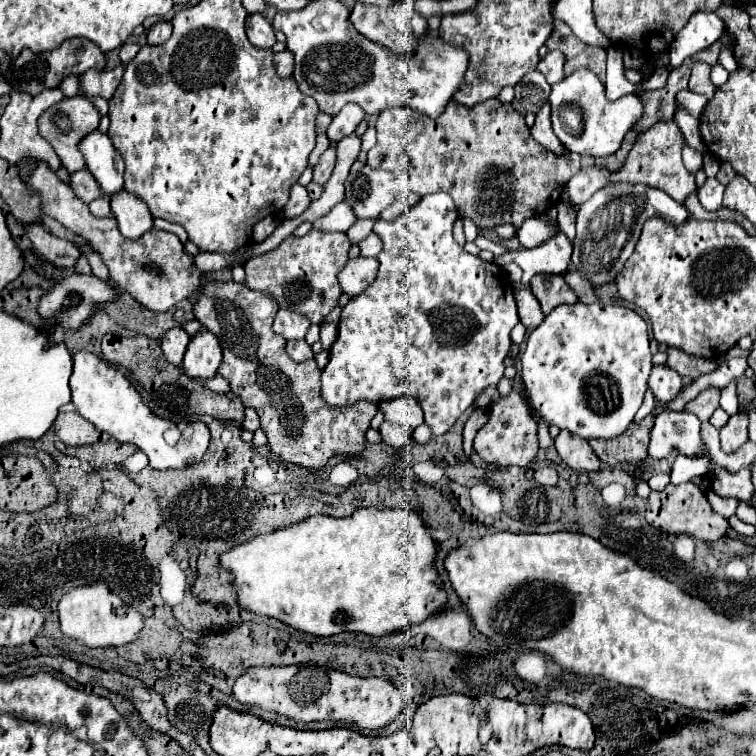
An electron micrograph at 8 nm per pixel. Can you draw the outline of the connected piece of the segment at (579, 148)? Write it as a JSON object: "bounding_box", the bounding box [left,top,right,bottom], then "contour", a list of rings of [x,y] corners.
{"bounding_box":[550,69,626,157],"contour":[[[576,69],[570,77],[556,83],[550,93],[552,105],[552,129],[564,143],[564,147],[578,155],[608,157],[616,153],[626,135],[622,121],[622,101],[608,101],[605,86],[590,69]]]}

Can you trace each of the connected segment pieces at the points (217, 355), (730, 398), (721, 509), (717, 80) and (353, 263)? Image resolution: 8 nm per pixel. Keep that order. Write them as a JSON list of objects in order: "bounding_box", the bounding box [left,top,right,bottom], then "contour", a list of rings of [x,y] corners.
[{"bounding_box":[182,329,222,379],"contour":[[[202,329],[198,335],[192,337],[184,355],[182,369],[184,373],[188,373],[188,377],[212,379],[220,367],[220,361],[222,361],[222,347],[218,337],[212,331]]]},{"bounding_box":[720,379,740,415],"contour":[[[734,379],[734,381],[728,385],[728,389],[722,389],[720,407],[722,407],[724,411],[728,411],[728,415],[736,415],[736,413],[738,413],[738,407],[740,407],[736,385],[738,385],[738,379]]]},{"bounding_box":[706,489,738,517],"contour":[[[706,489],[706,497],[708,497],[712,509],[716,513],[720,513],[720,515],[726,515],[726,517],[732,517],[734,511],[736,511],[736,507],[738,507],[736,499],[724,499],[724,497],[716,495],[712,489]]]},{"bounding_box":[711,63,729,87],"contour":[[[716,63],[711,70],[711,81],[716,87],[722,86],[728,80],[729,72],[720,64]]]},{"bounding_box":[338,257,378,297],"contour":[[[356,257],[346,263],[346,267],[338,273],[338,283],[344,293],[356,297],[376,279],[378,261],[370,257]]]}]

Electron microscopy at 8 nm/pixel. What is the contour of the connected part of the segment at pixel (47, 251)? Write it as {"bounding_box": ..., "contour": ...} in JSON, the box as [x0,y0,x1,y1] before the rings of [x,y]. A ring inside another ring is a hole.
{"bounding_box":[24,225,80,269],"contour":[[[26,225],[24,229],[26,229],[26,233],[28,233],[30,241],[32,241],[34,251],[38,255],[46,257],[54,267],[72,269],[76,265],[76,261],[80,257],[80,251],[72,241],[54,237],[42,225]]]}

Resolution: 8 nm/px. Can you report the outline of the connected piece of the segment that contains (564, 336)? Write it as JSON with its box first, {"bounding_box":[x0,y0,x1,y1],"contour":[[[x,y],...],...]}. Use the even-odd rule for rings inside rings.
{"bounding_box":[520,301,652,439],"contour":[[[580,301],[576,305],[560,305],[550,315],[546,315],[546,319],[528,335],[520,361],[522,383],[526,387],[528,401],[546,423],[554,423],[560,429],[568,429],[586,439],[612,439],[624,433],[642,405],[646,383],[652,371],[648,325],[634,309],[622,305],[604,305],[600,301],[592,305]],[[598,373],[606,375],[610,401],[602,395],[602,387],[590,383],[588,379]]]}

